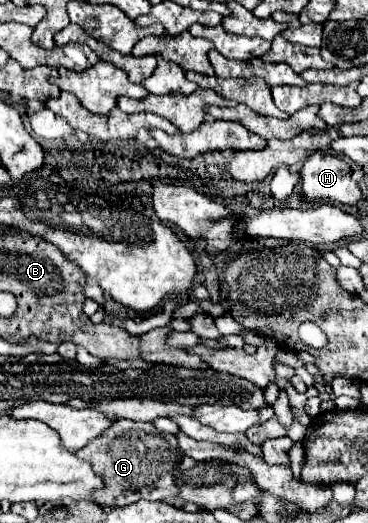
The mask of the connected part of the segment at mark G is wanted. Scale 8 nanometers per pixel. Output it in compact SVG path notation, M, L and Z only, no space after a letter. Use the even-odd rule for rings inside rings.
M119 419L115 421L101 437L95 437L85 449L77 451L77 457L89 461L95 473L101 473L105 485L93 489L93 501L97 505L119 507L131 505L139 499L149 501L173 501L177 485L173 473L183 457L183 451L177 445L175 435L157 431L151 423Z

